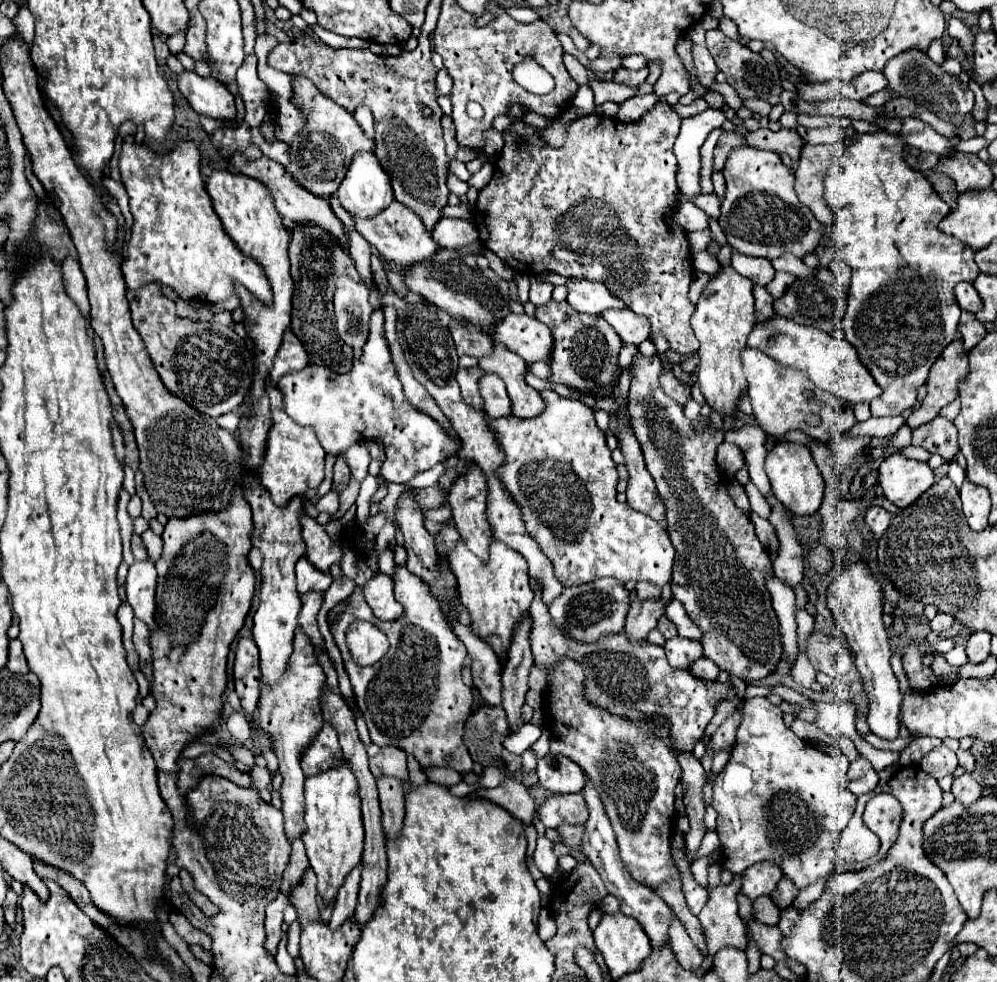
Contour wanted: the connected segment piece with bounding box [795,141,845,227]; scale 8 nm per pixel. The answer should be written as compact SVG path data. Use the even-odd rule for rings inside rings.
M845 143L833 145L803 145L801 157L795 169L795 193L799 201L809 207L815 219L827 227L835 223L835 217L823 197L823 179L831 163L843 153Z

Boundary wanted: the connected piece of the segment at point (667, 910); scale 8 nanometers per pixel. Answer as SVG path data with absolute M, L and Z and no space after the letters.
M589 777L585 779L583 797L585 797L587 807L589 807L589 819L585 823L585 837L583 837L585 855L593 863L593 867L599 871L599 875L601 875L607 891L619 899L621 913L637 919L639 925L643 927L643 931L647 933L647 937L651 939L653 949L659 949L669 939L669 927L671 927L671 921L673 921L673 911L671 911L671 907L655 891L651 891L651 889L639 885L637 881L633 881L631 875L623 869L623 861L619 857L619 847L617 847L617 841L615 841L615 833L611 829L611 821L607 821L607 813L603 809L601 797L599 797L597 789L591 785L591 779Z

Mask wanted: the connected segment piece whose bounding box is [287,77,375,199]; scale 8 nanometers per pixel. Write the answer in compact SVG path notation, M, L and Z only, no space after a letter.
M293 77L291 83L293 83L293 93L295 93L295 105L307 113L307 127L289 145L293 153L293 161L287 167L287 173L295 177L311 193L327 199L337 191L339 183L343 181L353 153L373 151L375 141L367 139L367 135L357 125L353 113L339 107L325 95L321 95L309 79Z

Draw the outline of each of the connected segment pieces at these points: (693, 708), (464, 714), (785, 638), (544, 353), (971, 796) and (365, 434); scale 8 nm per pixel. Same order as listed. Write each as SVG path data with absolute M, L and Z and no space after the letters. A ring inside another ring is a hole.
M531 581L535 599L531 603L531 649L535 663L545 669L547 677L553 671L553 665L561 659L577 661L585 671L585 699L611 715L639 721L657 721L669 725L669 743L677 753L691 753L693 745L701 741L703 731L715 709L721 701L729 697L729 685L719 681L703 681L693 677L687 669L673 669L665 657L663 647L651 645L645 639L627 643L625 633L603 637L603 641L585 645L573 639L567 639L561 629L551 625L547 605L541 601L541 591L535 581Z
M397 567L393 581L395 581L395 597L405 607L405 613L401 619L397 619L395 623L379 621L371 613L363 593L361 593L361 587L357 587L351 595L349 609L330 628L333 639L343 655L345 669L349 673L349 679L351 679L351 685L355 691L355 701L359 701L357 707L361 709L361 713L365 717L365 723L371 733L371 741L379 747L403 749L407 755L413 755L419 761L421 769L425 769L425 771L433 769L433 767L451 767L455 771L459 771L461 775L473 773L473 761L471 761L469 753L465 753L465 745L461 739L463 725L465 725L467 717L471 715L471 705L473 705L473 691L461 679L461 667L463 667L463 659L467 657L467 649L463 649L463 641L459 641L457 635L451 633L449 625L445 623L445 617L441 613L437 599L427 591L427 585L423 581L419 581L419 577L409 573L405 567ZM357 620L379 625L379 629L389 637L389 643L391 643L391 651L387 651L387 655L381 661L377 661L375 665L369 665L369 667L355 665L351 651L347 649L347 643L345 643L345 634L349 625Z
M777 577L767 579L767 589L771 591L773 609L781 623L781 643L783 643L783 657L797 655L797 623L795 623L795 593L791 587L781 583Z
M507 315L505 319L497 321L491 327L479 327L483 333L491 337L495 343L503 343L509 351L517 353L523 357L527 363L535 361L547 361L551 347L553 347L553 337L547 325L537 321L535 317L529 315Z
M965 773L953 781L951 793L955 795L955 801L959 801L961 805L971 805L981 797L981 787L969 773Z
M375 309L369 321L369 337L363 347L363 355L353 363L353 369L345 375L333 373L327 367L317 367L317 365L307 365L303 371L289 373L281 377L277 385L285 397L285 411L289 413L291 419L295 419L301 425L311 425L327 453L339 455L343 449L347 449L351 443L357 441L369 441L369 439L381 439L385 445L385 460L380 470L380 474L388 481L399 484L407 484L415 475L431 469L439 461L451 457L459 449L459 441L455 433L445 431L433 417L427 417L425 413L419 413L415 407L411 407L401 391L401 383L395 375L391 355L387 341L383 337L383 311Z

